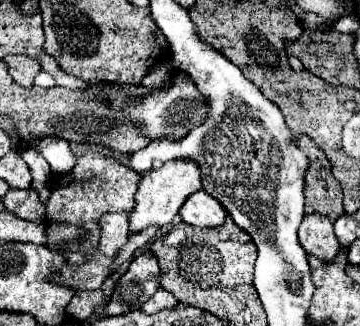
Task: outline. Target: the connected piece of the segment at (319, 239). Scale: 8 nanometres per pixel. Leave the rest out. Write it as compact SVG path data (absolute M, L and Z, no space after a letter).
M307 214L303 218L303 222L299 226L299 242L309 254L313 254L325 262L333 260L341 248L333 234L331 220L327 220L327 216L319 216L319 214Z

